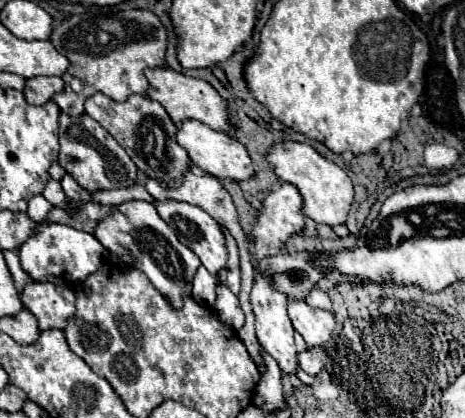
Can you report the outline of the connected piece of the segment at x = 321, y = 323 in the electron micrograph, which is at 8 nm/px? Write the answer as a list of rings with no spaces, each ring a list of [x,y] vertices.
[[[289,301],[289,319],[309,347],[325,345],[335,329],[333,313],[313,309],[305,301]]]

